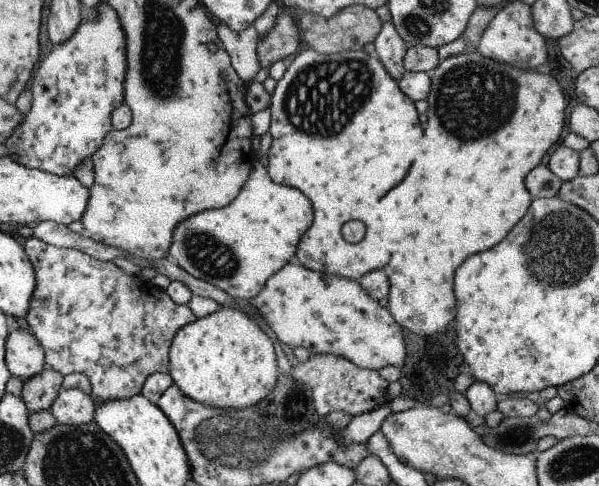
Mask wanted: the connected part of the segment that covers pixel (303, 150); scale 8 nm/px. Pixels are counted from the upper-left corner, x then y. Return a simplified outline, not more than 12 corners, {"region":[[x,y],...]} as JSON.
{"region":[[301,48],[269,106],[267,172],[313,222],[295,261],[359,280],[346,242],[404,180],[415,102],[364,50]]}

